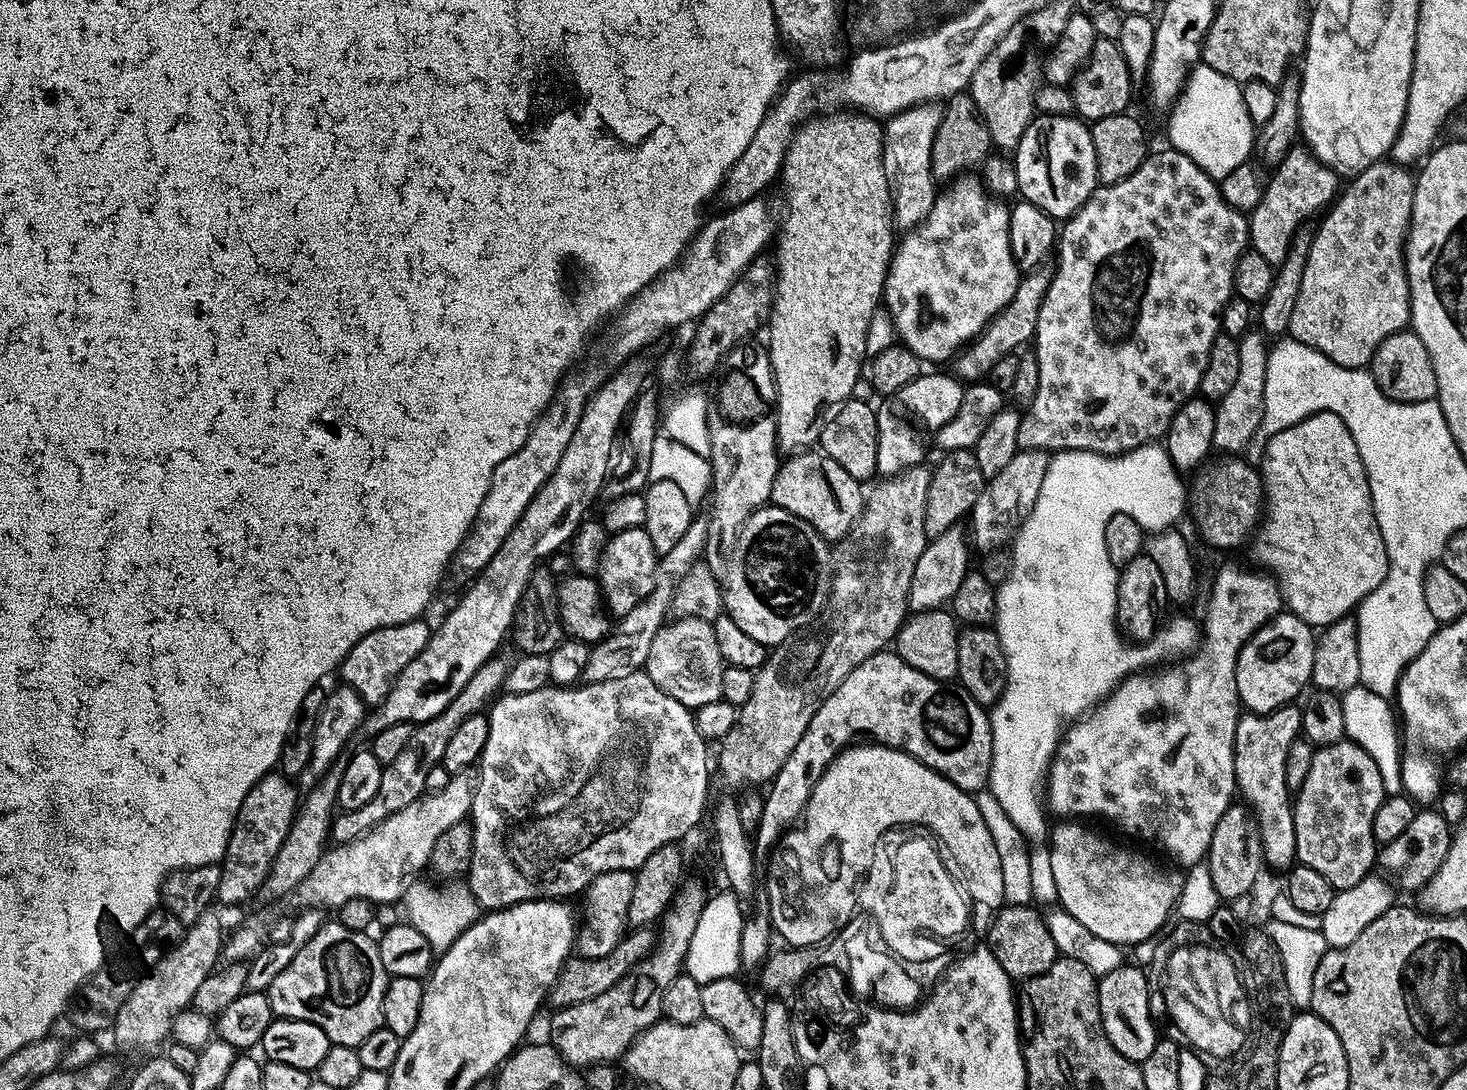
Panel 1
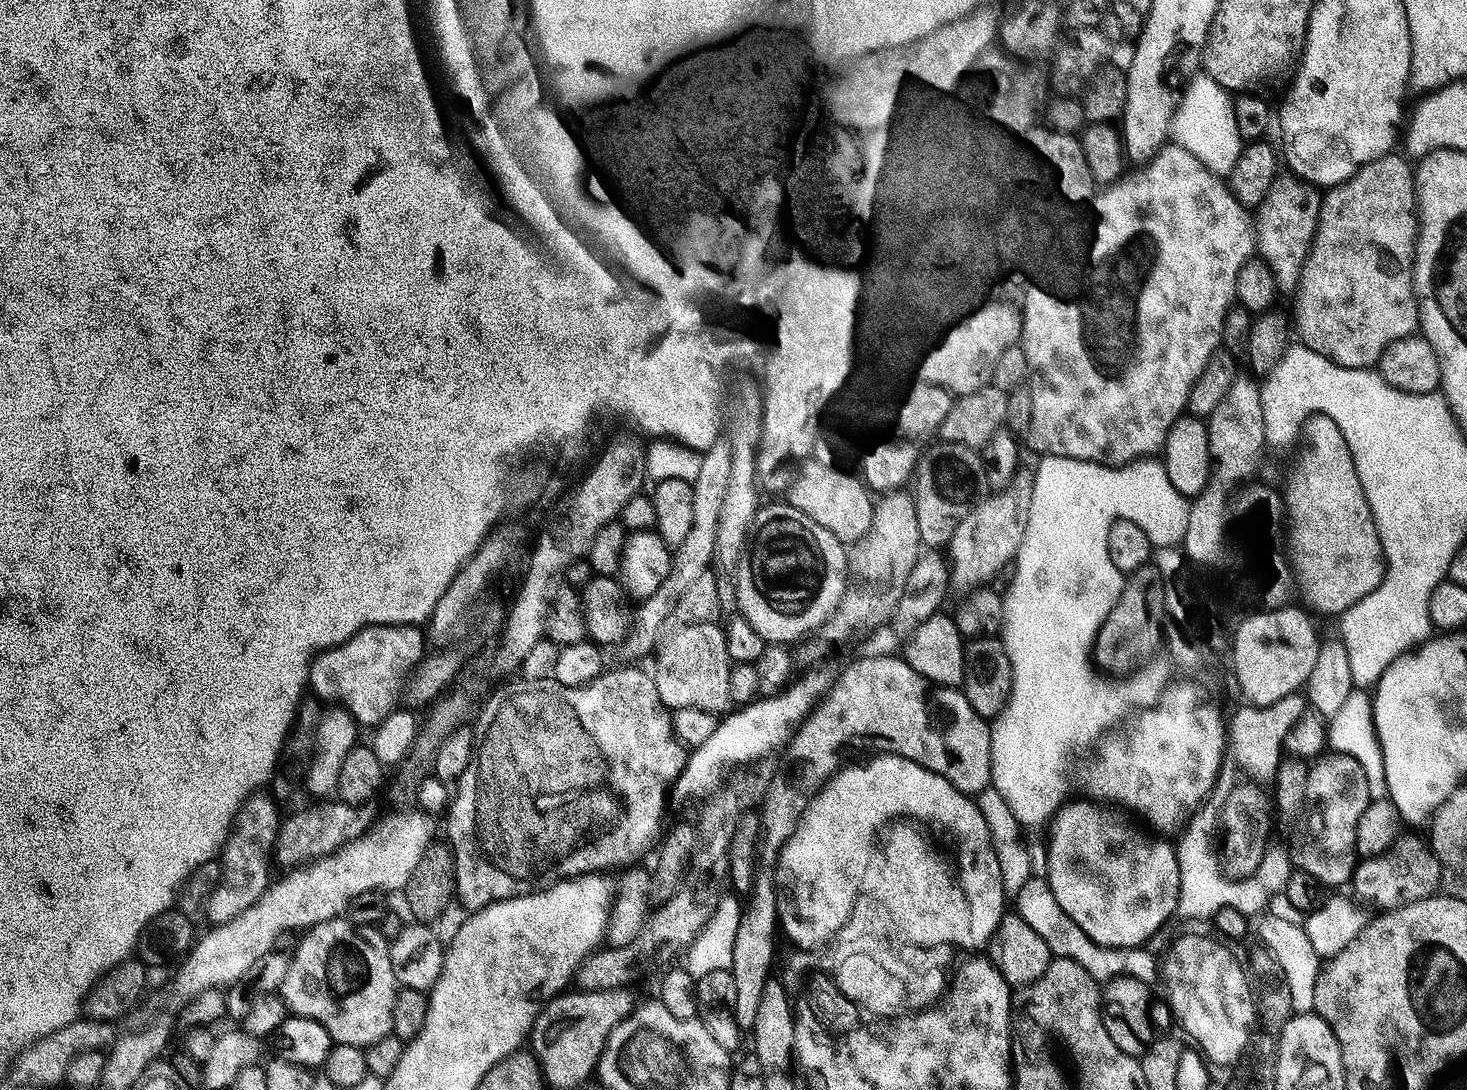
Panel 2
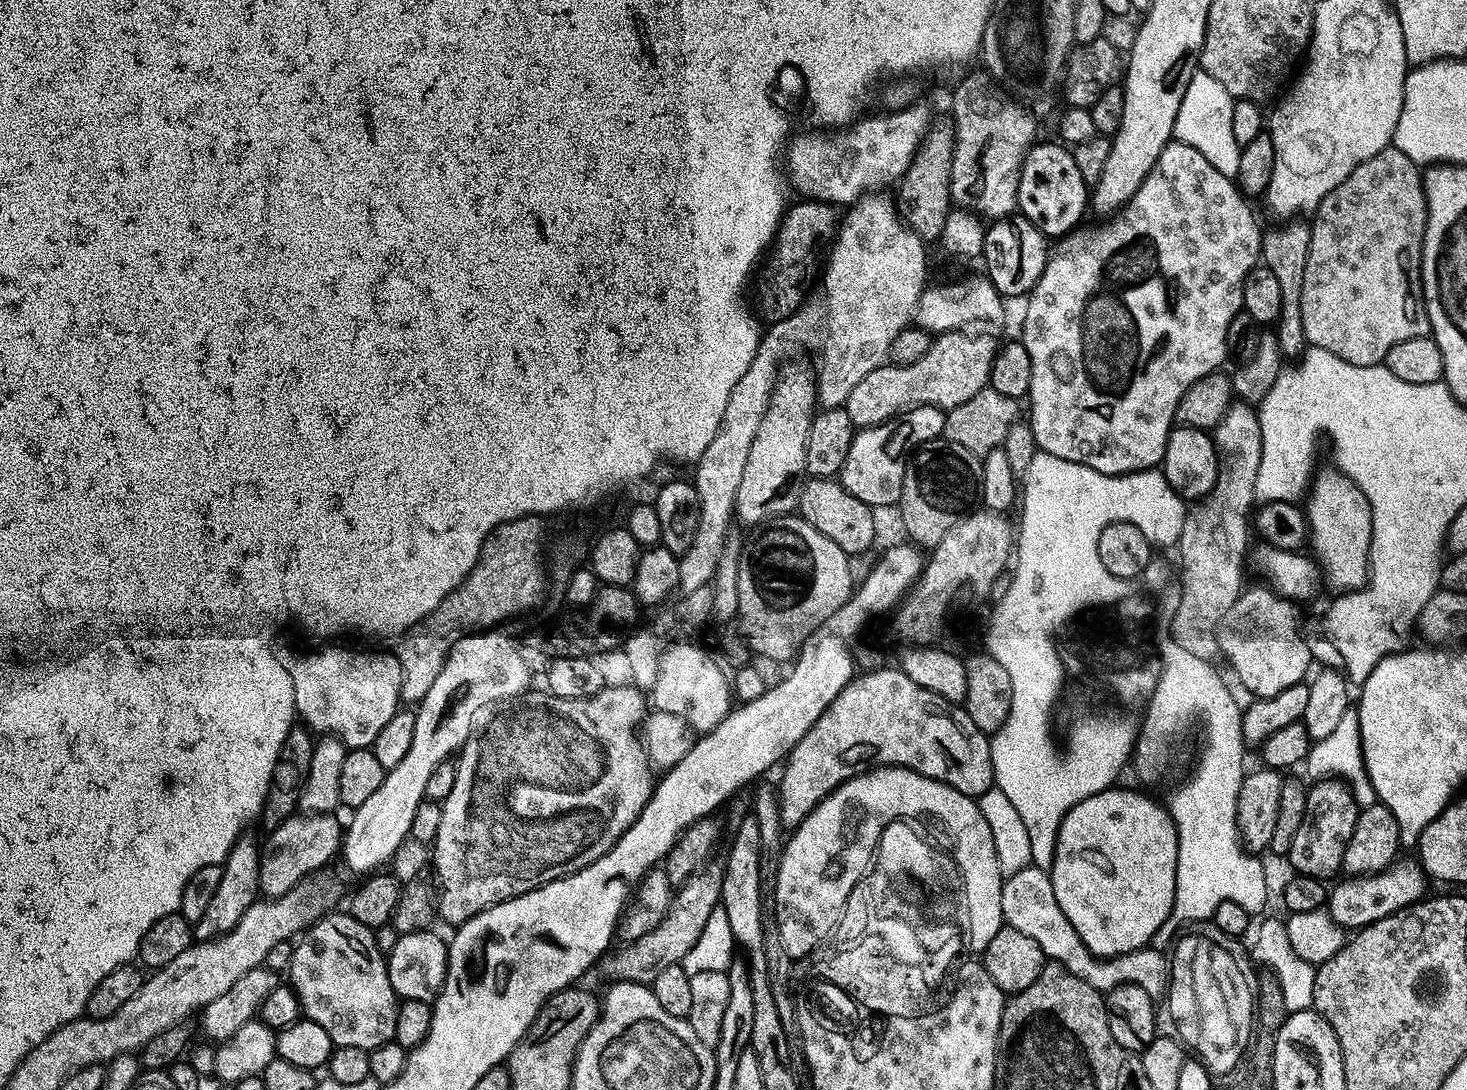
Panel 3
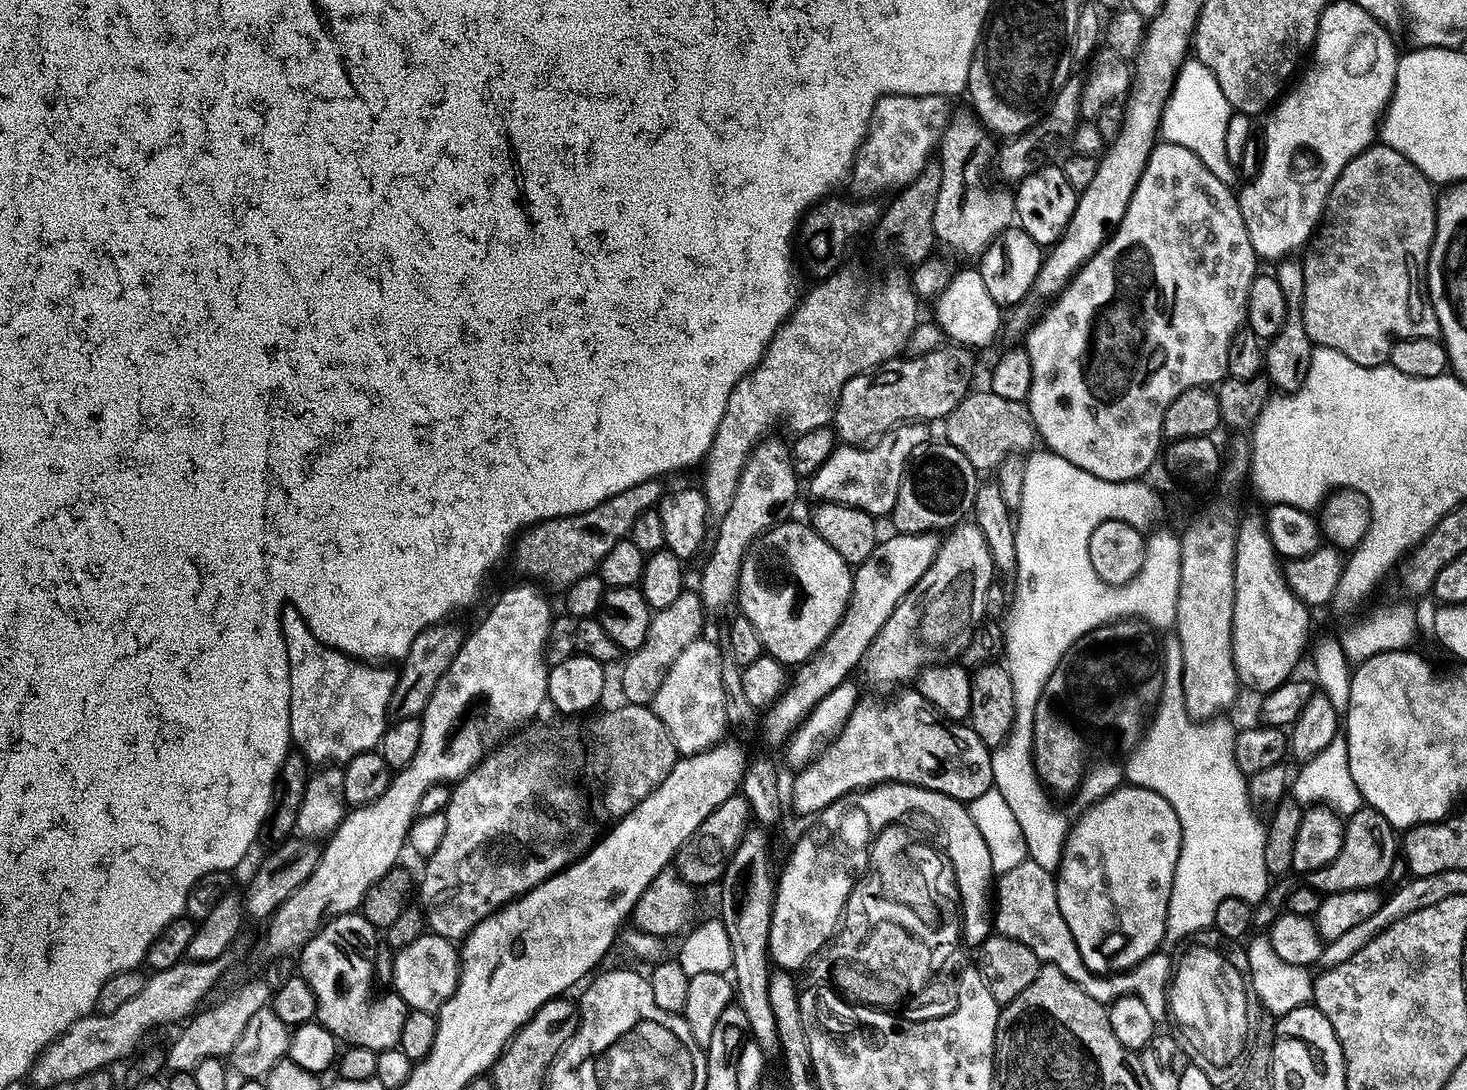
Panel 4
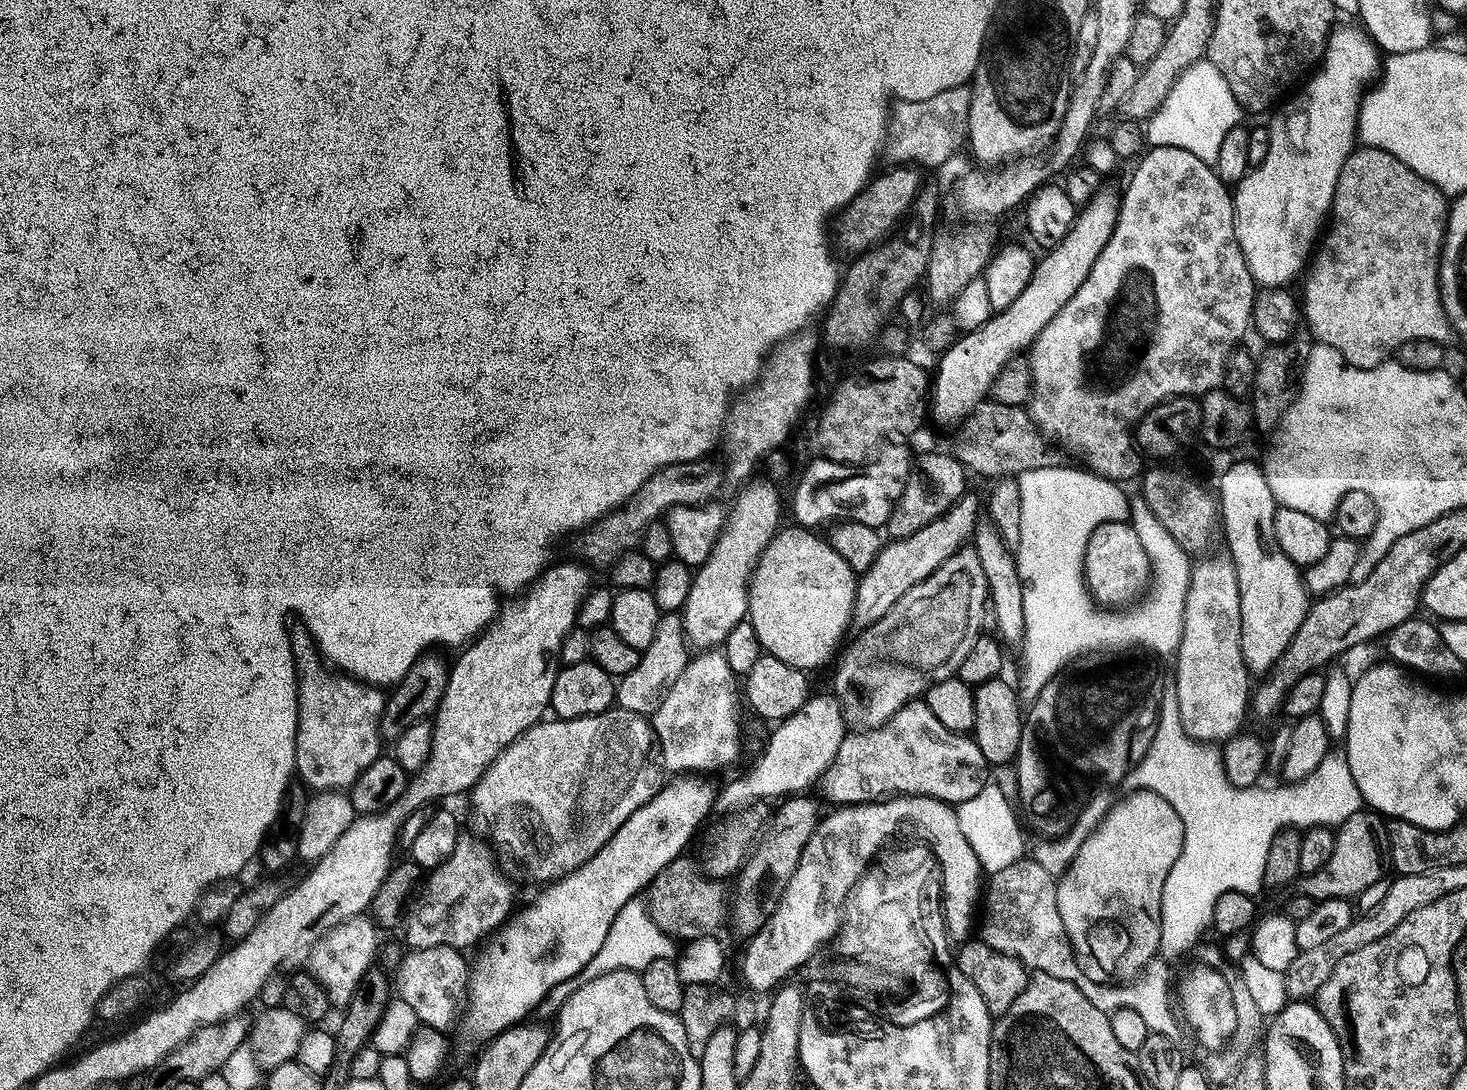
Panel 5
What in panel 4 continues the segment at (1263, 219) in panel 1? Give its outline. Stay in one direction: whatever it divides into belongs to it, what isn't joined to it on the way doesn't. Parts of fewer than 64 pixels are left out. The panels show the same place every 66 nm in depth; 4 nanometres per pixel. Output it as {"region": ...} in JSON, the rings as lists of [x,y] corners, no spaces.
{"region":[[[1285,258],[1275,265],[1274,275],[1278,286],[1282,286],[1282,295],[1286,298],[1286,322],[1282,322],[1282,330],[1273,340],[1267,341],[1263,349],[1263,371],[1273,389],[1281,393],[1296,392],[1306,382],[1306,374],[1310,370],[1313,343],[1310,334],[1306,334],[1306,318],[1302,318],[1304,295],[1306,294],[1306,274],[1303,263],[1296,258]]]}

